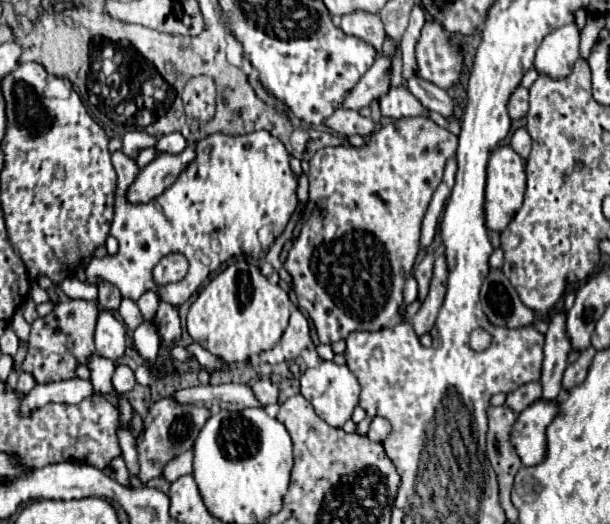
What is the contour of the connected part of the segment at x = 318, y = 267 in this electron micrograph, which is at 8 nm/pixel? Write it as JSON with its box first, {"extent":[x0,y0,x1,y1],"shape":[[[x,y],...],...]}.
{"extent":[285,116,457,344],"shape":[[[423,116],[401,118],[393,124],[377,128],[371,136],[373,138],[369,140],[369,144],[365,144],[361,148],[353,148],[353,146],[349,146],[349,148],[343,148],[343,146],[323,148],[309,160],[309,166],[311,166],[311,172],[309,172],[309,200],[313,202],[313,212],[311,212],[309,220],[303,224],[293,248],[289,250],[289,256],[285,260],[285,270],[293,278],[293,288],[295,288],[299,306],[305,312],[309,312],[309,316],[315,322],[317,336],[319,336],[321,344],[333,344],[337,340],[345,340],[351,332],[357,332],[357,330],[373,332],[373,330],[379,330],[379,328],[387,328],[387,326],[393,326],[399,320],[399,306],[403,302],[403,284],[405,284],[405,276],[413,270],[415,258],[419,254],[419,232],[421,232],[421,222],[423,222],[425,210],[431,202],[431,196],[433,196],[435,188],[441,184],[443,168],[445,168],[447,160],[457,150],[457,136],[447,132],[445,128],[437,126],[433,120],[423,118]]]}

